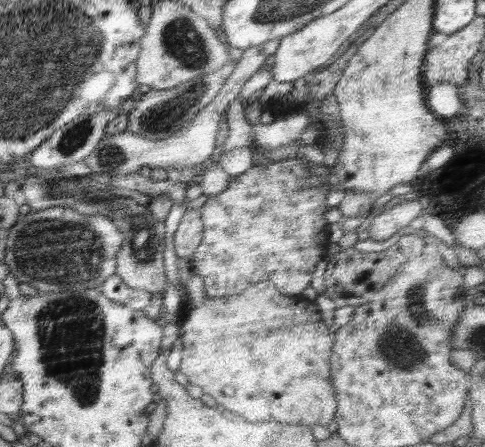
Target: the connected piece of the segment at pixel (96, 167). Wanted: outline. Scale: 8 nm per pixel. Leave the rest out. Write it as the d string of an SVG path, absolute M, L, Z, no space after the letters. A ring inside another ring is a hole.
M277 38L269 40L260 46L251 46L243 50L241 59L235 66L235 70L225 80L221 90L197 116L177 133L171 137L161 140L151 141L141 135L129 133L127 131L106 136L95 150L89 155L84 163L87 163L95 173L107 173L112 179L125 177L135 172L139 172L142 167L172 169L185 166L196 166L209 159L216 150L216 138L220 129L223 112L228 109L229 104L238 97L245 83L259 68L265 63L269 55L273 55L278 48Z

